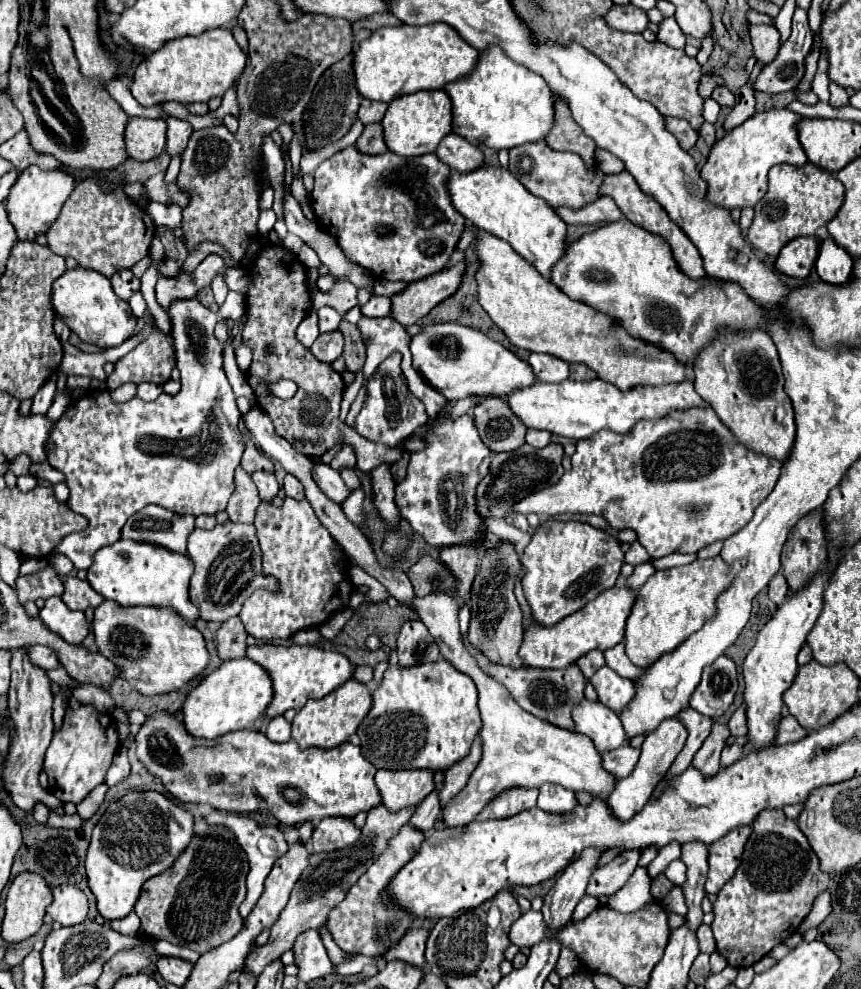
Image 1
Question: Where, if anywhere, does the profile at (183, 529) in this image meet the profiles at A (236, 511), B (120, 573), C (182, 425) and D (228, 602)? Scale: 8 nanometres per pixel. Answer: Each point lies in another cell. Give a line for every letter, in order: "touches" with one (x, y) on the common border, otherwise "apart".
A: apart
B: touches (153, 543)
C: touches (157, 505)
D: touches (186, 540)

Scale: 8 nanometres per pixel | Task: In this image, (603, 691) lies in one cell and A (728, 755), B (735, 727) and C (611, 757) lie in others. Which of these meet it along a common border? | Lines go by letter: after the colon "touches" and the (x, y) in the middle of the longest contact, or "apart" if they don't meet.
A: apart
B: apart
C: apart

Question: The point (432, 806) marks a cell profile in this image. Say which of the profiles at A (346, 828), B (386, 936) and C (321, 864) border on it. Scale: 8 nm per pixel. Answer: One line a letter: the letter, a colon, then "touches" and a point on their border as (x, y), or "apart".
A: apart
B: touches (417, 829)
C: touches (412, 815)

